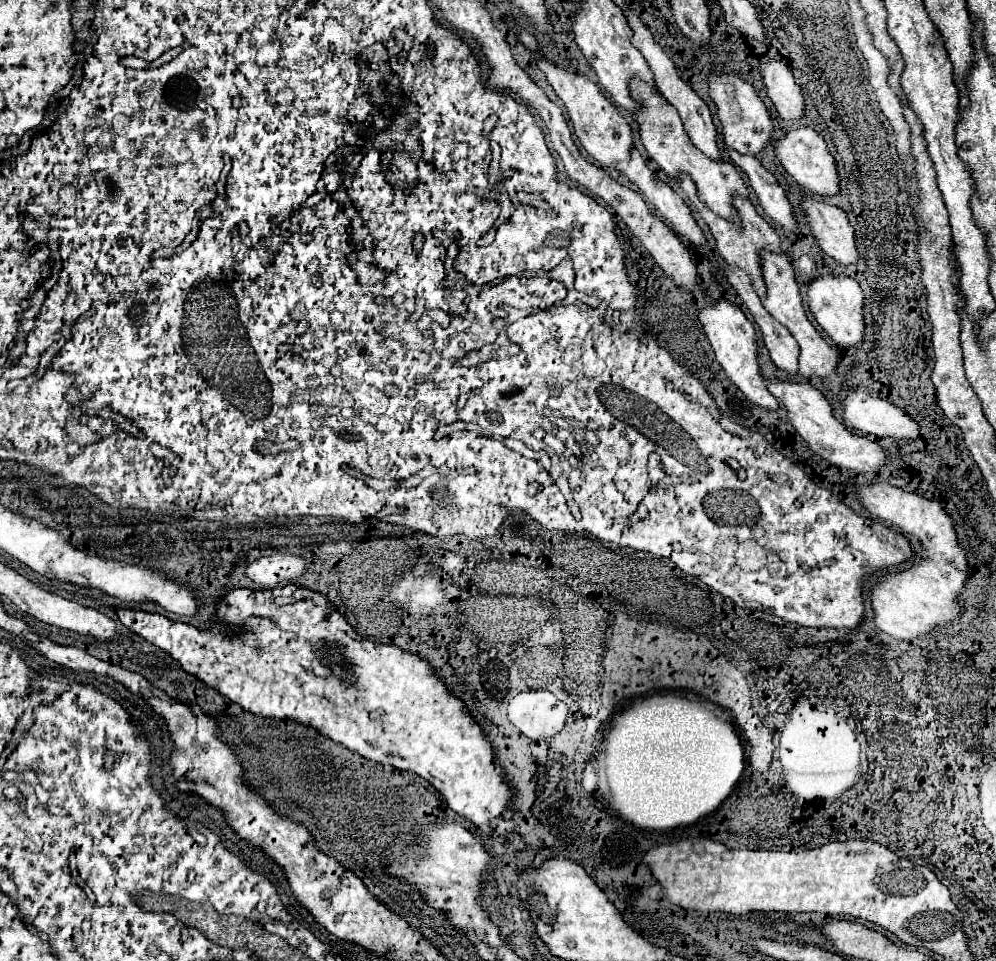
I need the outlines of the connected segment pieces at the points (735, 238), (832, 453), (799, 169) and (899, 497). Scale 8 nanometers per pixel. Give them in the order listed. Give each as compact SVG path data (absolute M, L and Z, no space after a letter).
M679 174L677 182L679 182L681 190L687 194L687 198L689 198L689 200L695 204L695 208L699 210L699 214L701 214L701 218L705 220L705 224L709 226L711 234L715 236L715 240L717 240L717 250L719 250L721 258L723 258L727 264L735 264L737 268L741 268L741 270L751 278L751 282L753 282L757 294L763 296L763 294L765 294L765 282L763 282L761 268L759 268L759 250L761 250L761 248L767 248L767 250L771 250L771 252L781 252L781 242L779 242L777 232L757 214L757 210L755 210L755 206L751 204L749 198L735 198L735 206L737 206L739 218L741 218L741 224L737 226L737 224L733 224L733 222L727 222L725 218L721 218L721 216L715 214L713 210L709 210L709 208L705 206L705 202L699 200L699 194L697 194L697 190L695 190L695 182L691 182L691 178L687 178L687 174Z
M773 378L773 380L767 380L767 388L785 406L793 428L807 442L807 446L815 454L819 454L821 458L831 462L833 466L853 470L853 472L877 472L887 462L887 454L883 452L883 448L879 448L877 442L871 442L863 436L849 432L845 428L845 424L833 416L833 408L825 400L825 396L819 390L815 390L813 386L809 386L805 382Z
M799 126L775 140L775 154L781 162L781 166L787 170L787 174L803 188L807 188L813 194L819 194L823 198L831 198L839 194L839 178L837 178L837 166L833 156L827 152L825 140L809 126Z
M871 482L857 488L857 500L873 518L881 522L887 520L889 526L899 528L903 534L915 536L923 548L921 562L885 574L873 586L871 608L875 612L875 628L893 638L911 640L921 632L933 630L945 622L955 620L961 612L957 596L963 590L969 572L965 552L957 544L953 522L949 514L943 510L941 502L927 500L911 492L903 492L901 488L895 488L885 482Z

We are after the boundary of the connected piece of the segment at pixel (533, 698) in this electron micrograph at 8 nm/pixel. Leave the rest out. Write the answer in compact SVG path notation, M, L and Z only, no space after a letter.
M529 690L509 702L509 720L527 738L553 738L565 728L567 706L547 690Z

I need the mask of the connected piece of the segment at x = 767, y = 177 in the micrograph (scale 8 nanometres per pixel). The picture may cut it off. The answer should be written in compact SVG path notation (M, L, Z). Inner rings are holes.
M725 146L725 152L729 154L731 162L747 174L749 184L755 190L757 200L759 200L761 208L765 210L765 214L771 220L775 220L777 224L781 224L785 230L797 232L797 222L793 218L791 204L783 192L783 188L777 184L775 176L771 172L767 172L755 156L743 156L727 146Z

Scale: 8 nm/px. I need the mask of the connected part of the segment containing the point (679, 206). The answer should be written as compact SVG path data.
M631 148L631 158L629 158L627 162L615 164L615 170L619 170L621 174L625 174L625 176L637 186L637 190L641 192L641 196L653 206L655 214L657 214L659 218L663 218L665 222L671 222L671 226L675 228L677 234L681 234L683 238L687 238L693 246L699 246L699 244L705 242L705 236L703 236L701 228L697 226L695 218L691 216L691 210L687 208L687 204L681 200L681 196L679 196L677 192L673 192L673 188L671 188L669 184L665 184L663 180L659 180L659 178L653 174L653 170L649 170L649 166L645 164L645 160L641 158L641 154L639 154L635 148Z

